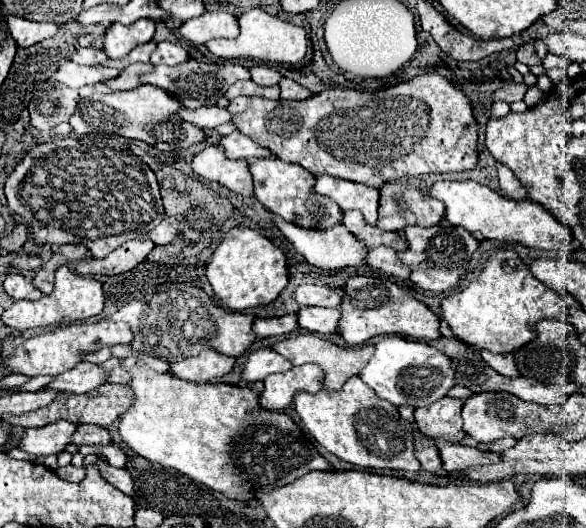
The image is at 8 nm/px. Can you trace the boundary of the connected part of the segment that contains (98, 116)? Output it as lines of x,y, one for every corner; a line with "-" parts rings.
140,85
138,89
132,89
132,91
114,91
114,93
94,97
94,99
84,99
76,107
76,111
68,123
76,135
116,133
116,135
122,135
128,139
146,141
164,151
186,149
190,145
204,141
204,133
198,127
182,121
176,115
178,109
180,109
178,101
174,101
174,97
170,97
168,93
162,93
162,89
150,87
150,85

